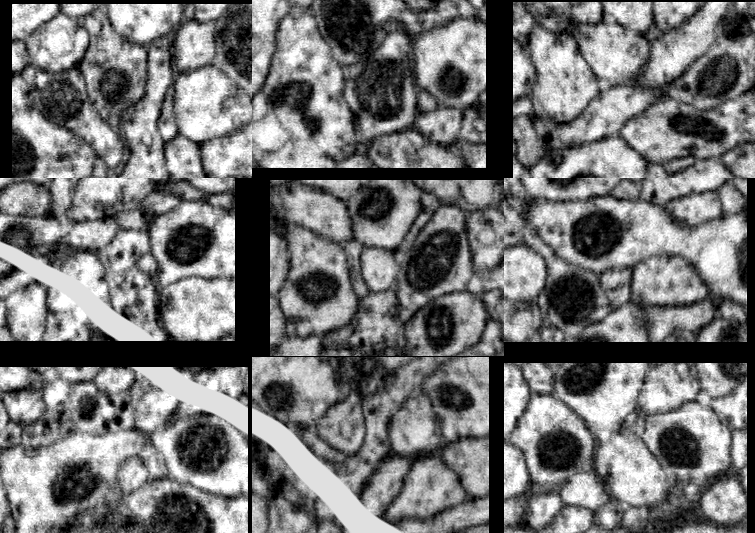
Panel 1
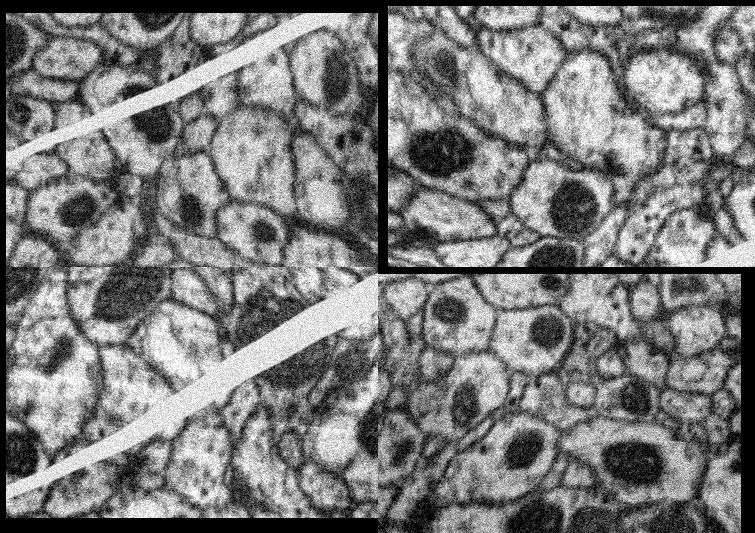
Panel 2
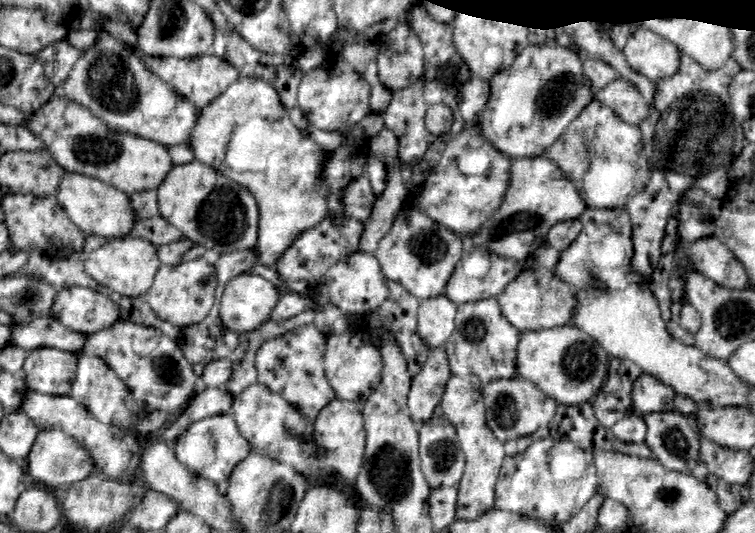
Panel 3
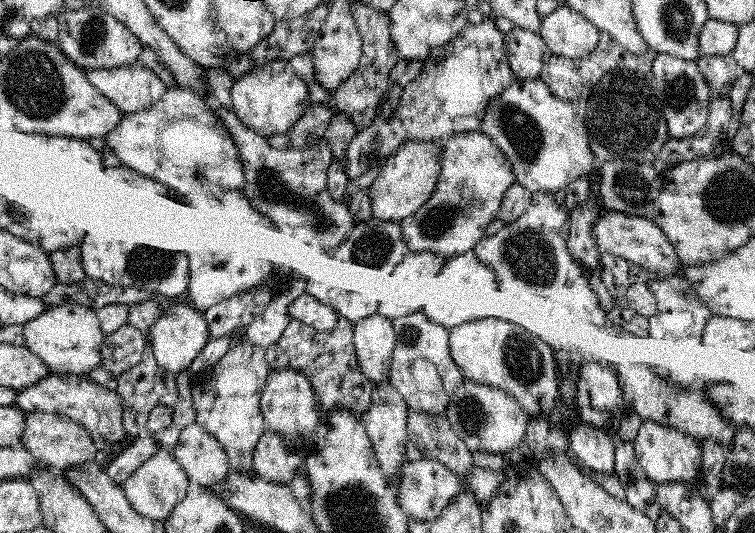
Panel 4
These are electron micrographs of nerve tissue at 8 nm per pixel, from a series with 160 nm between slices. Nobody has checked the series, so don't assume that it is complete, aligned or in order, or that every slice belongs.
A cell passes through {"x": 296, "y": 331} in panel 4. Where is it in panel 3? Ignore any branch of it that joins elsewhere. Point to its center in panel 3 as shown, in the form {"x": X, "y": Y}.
{"x": 399, "y": 316}

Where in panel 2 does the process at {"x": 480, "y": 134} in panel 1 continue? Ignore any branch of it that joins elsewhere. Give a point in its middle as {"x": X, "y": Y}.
{"x": 676, "y": 186}

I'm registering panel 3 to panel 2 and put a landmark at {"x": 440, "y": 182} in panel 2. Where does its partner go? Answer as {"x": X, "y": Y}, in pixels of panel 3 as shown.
{"x": 102, "y": 172}

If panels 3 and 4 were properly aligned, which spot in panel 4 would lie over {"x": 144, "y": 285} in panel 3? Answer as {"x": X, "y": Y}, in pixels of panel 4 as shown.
{"x": 85, "y": 340}

